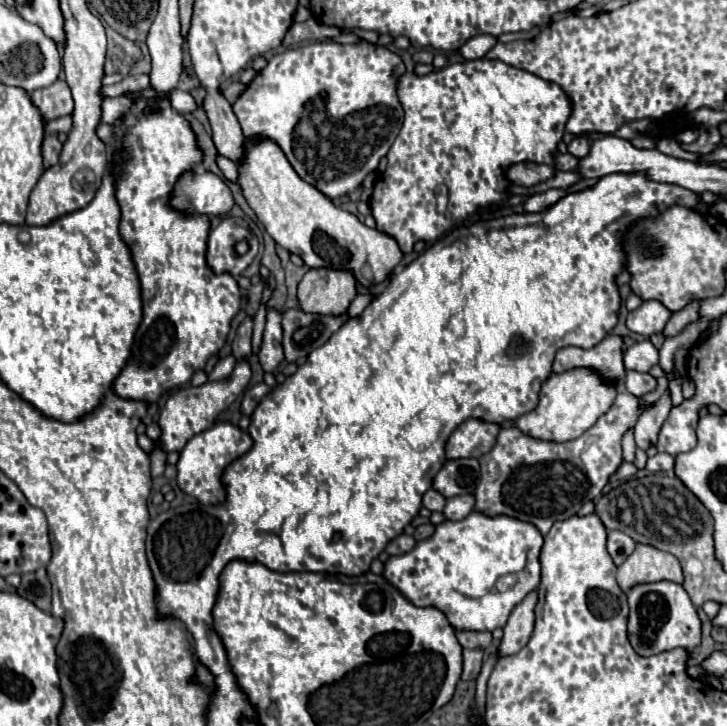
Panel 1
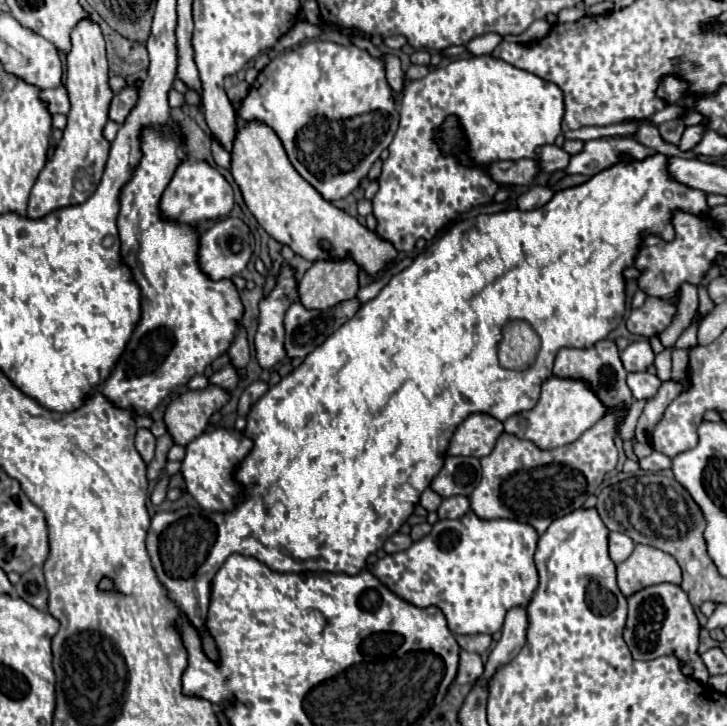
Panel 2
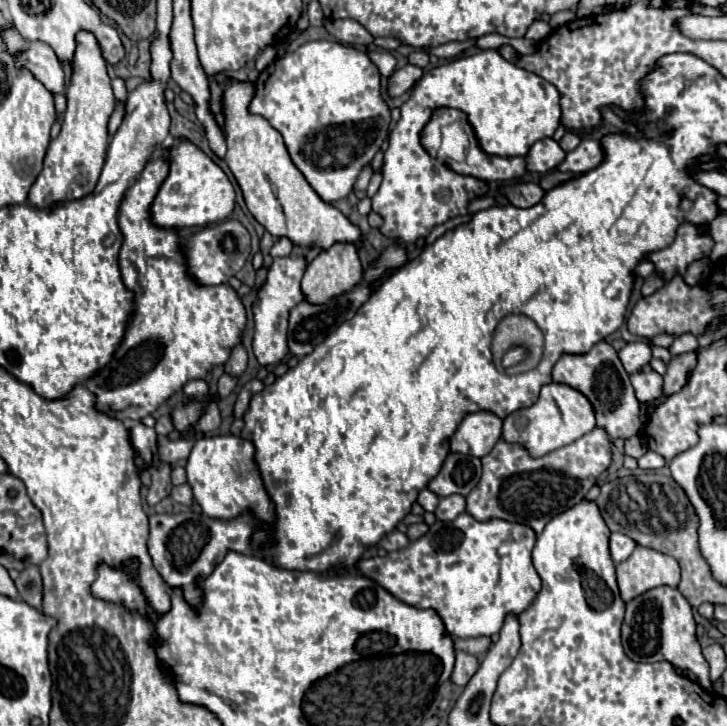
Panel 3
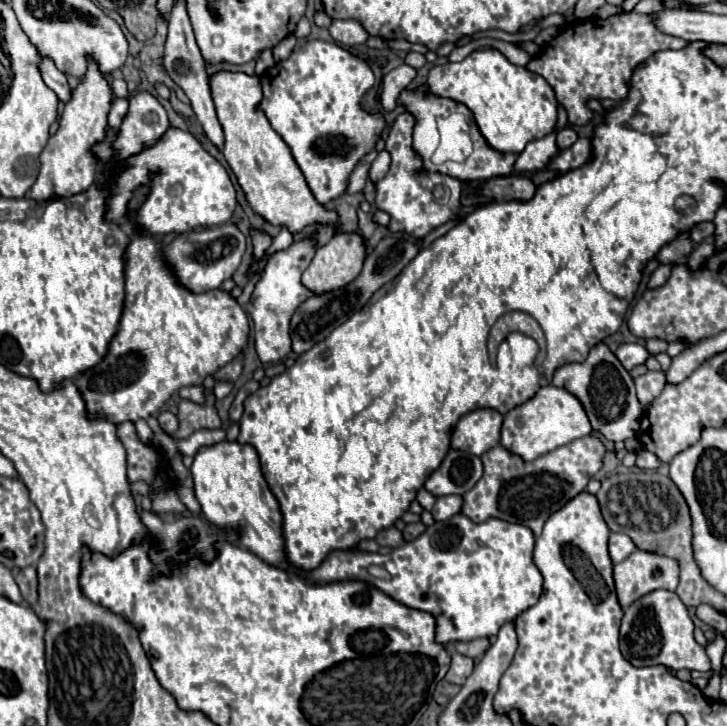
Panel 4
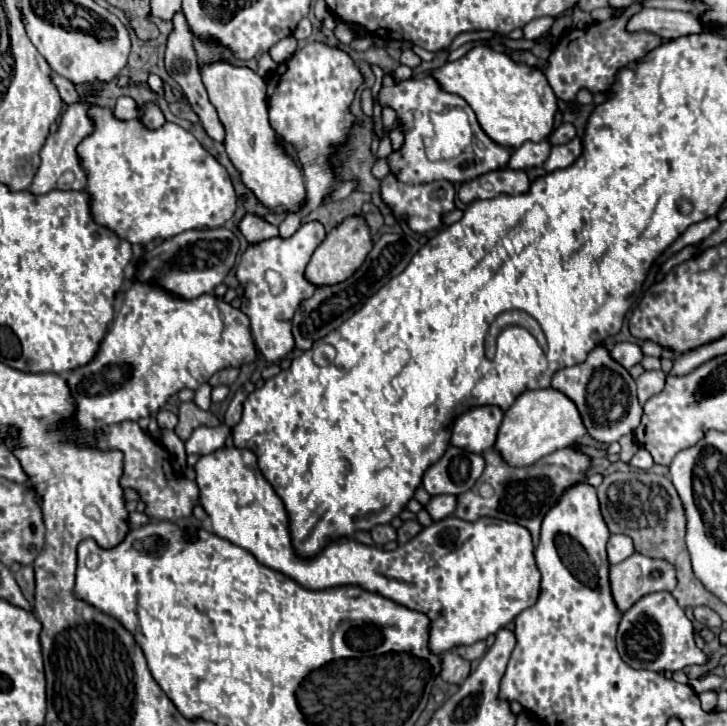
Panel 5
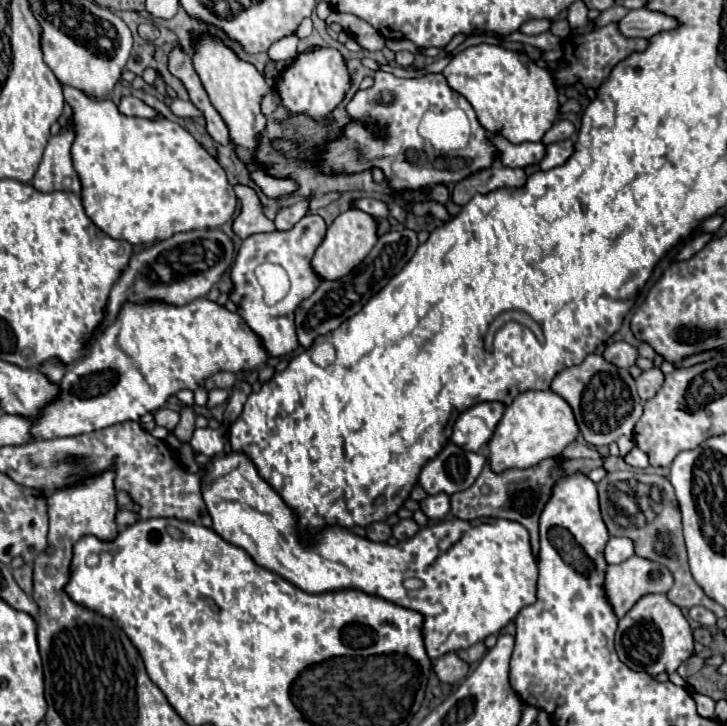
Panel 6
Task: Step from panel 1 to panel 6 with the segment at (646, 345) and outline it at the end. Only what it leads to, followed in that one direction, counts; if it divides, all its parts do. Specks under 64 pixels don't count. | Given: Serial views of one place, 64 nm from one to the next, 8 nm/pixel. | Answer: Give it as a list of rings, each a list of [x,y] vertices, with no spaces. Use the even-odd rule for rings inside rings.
[[[612,342],[612,344],[608,344],[608,346],[604,348],[602,356],[604,356],[610,364],[614,364],[614,366],[618,366],[618,368],[630,368],[630,366],[636,362],[638,352],[636,352],[636,348],[630,346],[628,342]]]

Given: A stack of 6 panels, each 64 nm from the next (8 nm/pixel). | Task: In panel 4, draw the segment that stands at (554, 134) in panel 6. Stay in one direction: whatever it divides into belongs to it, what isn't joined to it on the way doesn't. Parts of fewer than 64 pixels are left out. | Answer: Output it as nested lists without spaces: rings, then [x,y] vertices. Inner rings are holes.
[[[562,128],[558,134],[556,134],[556,144],[558,148],[568,148],[572,146],[572,142],[576,142],[576,132],[572,128]]]

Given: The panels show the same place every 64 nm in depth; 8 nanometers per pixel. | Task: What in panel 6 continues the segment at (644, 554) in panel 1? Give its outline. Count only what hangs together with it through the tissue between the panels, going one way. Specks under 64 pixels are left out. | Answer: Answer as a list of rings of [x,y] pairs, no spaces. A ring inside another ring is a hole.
[[[640,556],[606,568],[604,592],[618,618],[622,618],[642,596],[654,592],[666,594],[670,588],[672,574],[668,574],[668,568]]]

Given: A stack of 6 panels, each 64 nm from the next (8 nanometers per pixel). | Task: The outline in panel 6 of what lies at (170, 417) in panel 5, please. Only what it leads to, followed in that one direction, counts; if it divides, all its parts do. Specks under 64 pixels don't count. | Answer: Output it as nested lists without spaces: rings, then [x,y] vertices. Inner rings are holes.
[[[160,408],[160,410],[154,412],[154,420],[156,420],[158,426],[164,426],[168,430],[174,430],[176,424],[180,422],[180,414],[174,412],[174,410],[170,410],[170,408]]]

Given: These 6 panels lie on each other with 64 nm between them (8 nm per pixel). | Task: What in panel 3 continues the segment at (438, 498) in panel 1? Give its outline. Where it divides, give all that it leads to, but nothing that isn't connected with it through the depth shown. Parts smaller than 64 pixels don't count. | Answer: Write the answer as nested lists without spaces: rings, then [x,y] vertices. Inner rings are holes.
[[[424,488],[424,490],[420,490],[420,494],[418,494],[418,504],[420,504],[426,512],[434,512],[434,508],[438,506],[438,496],[432,494],[428,488]]]

